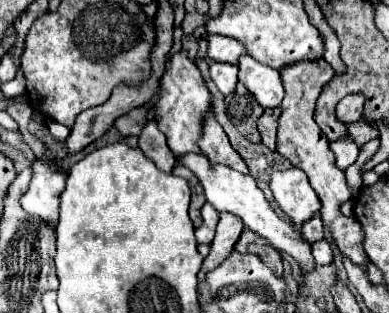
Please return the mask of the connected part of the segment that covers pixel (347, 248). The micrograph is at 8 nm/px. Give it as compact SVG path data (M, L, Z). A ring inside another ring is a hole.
M315 60L315 62L289 64L289 66L281 68L279 74L281 74L281 80L283 80L285 98L281 102L281 116L277 120L277 124L279 124L277 152L283 154L293 166L301 168L309 176L309 182L313 186L313 190L317 192L319 200L321 200L321 218L329 226L329 230L333 234L333 240L335 240L337 248L341 250L341 254L351 258L353 264L365 266L369 260L367 260L367 256L363 252L363 246L361 246L361 242L363 242L361 224L357 224L355 218L345 218L339 212L339 206L343 202L351 200L353 194L357 194L359 190L353 190L347 184L343 170L339 170L335 166L335 158L333 158L333 152L329 150L329 142L325 140L325 136L321 134L321 130L317 128L317 124L313 120L315 100L317 100L321 88L335 76L335 70L325 60Z

